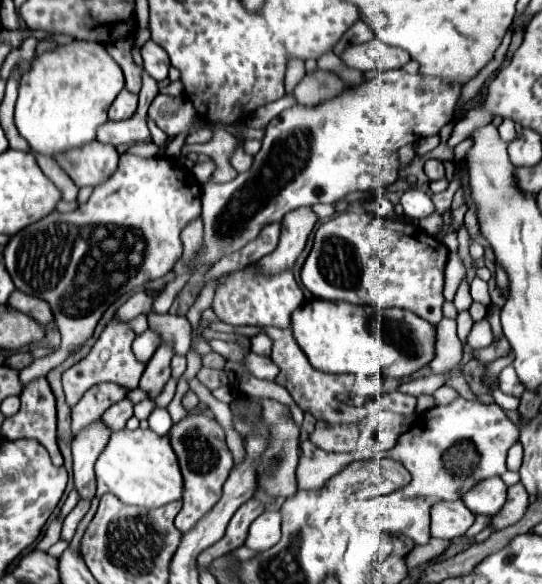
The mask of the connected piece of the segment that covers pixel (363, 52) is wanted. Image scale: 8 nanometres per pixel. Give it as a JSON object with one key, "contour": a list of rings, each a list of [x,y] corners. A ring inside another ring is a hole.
{"contour":[[[379,39],[361,45],[351,45],[339,57],[347,67],[359,71],[401,69],[411,59],[411,55],[405,49],[385,45]]]}

